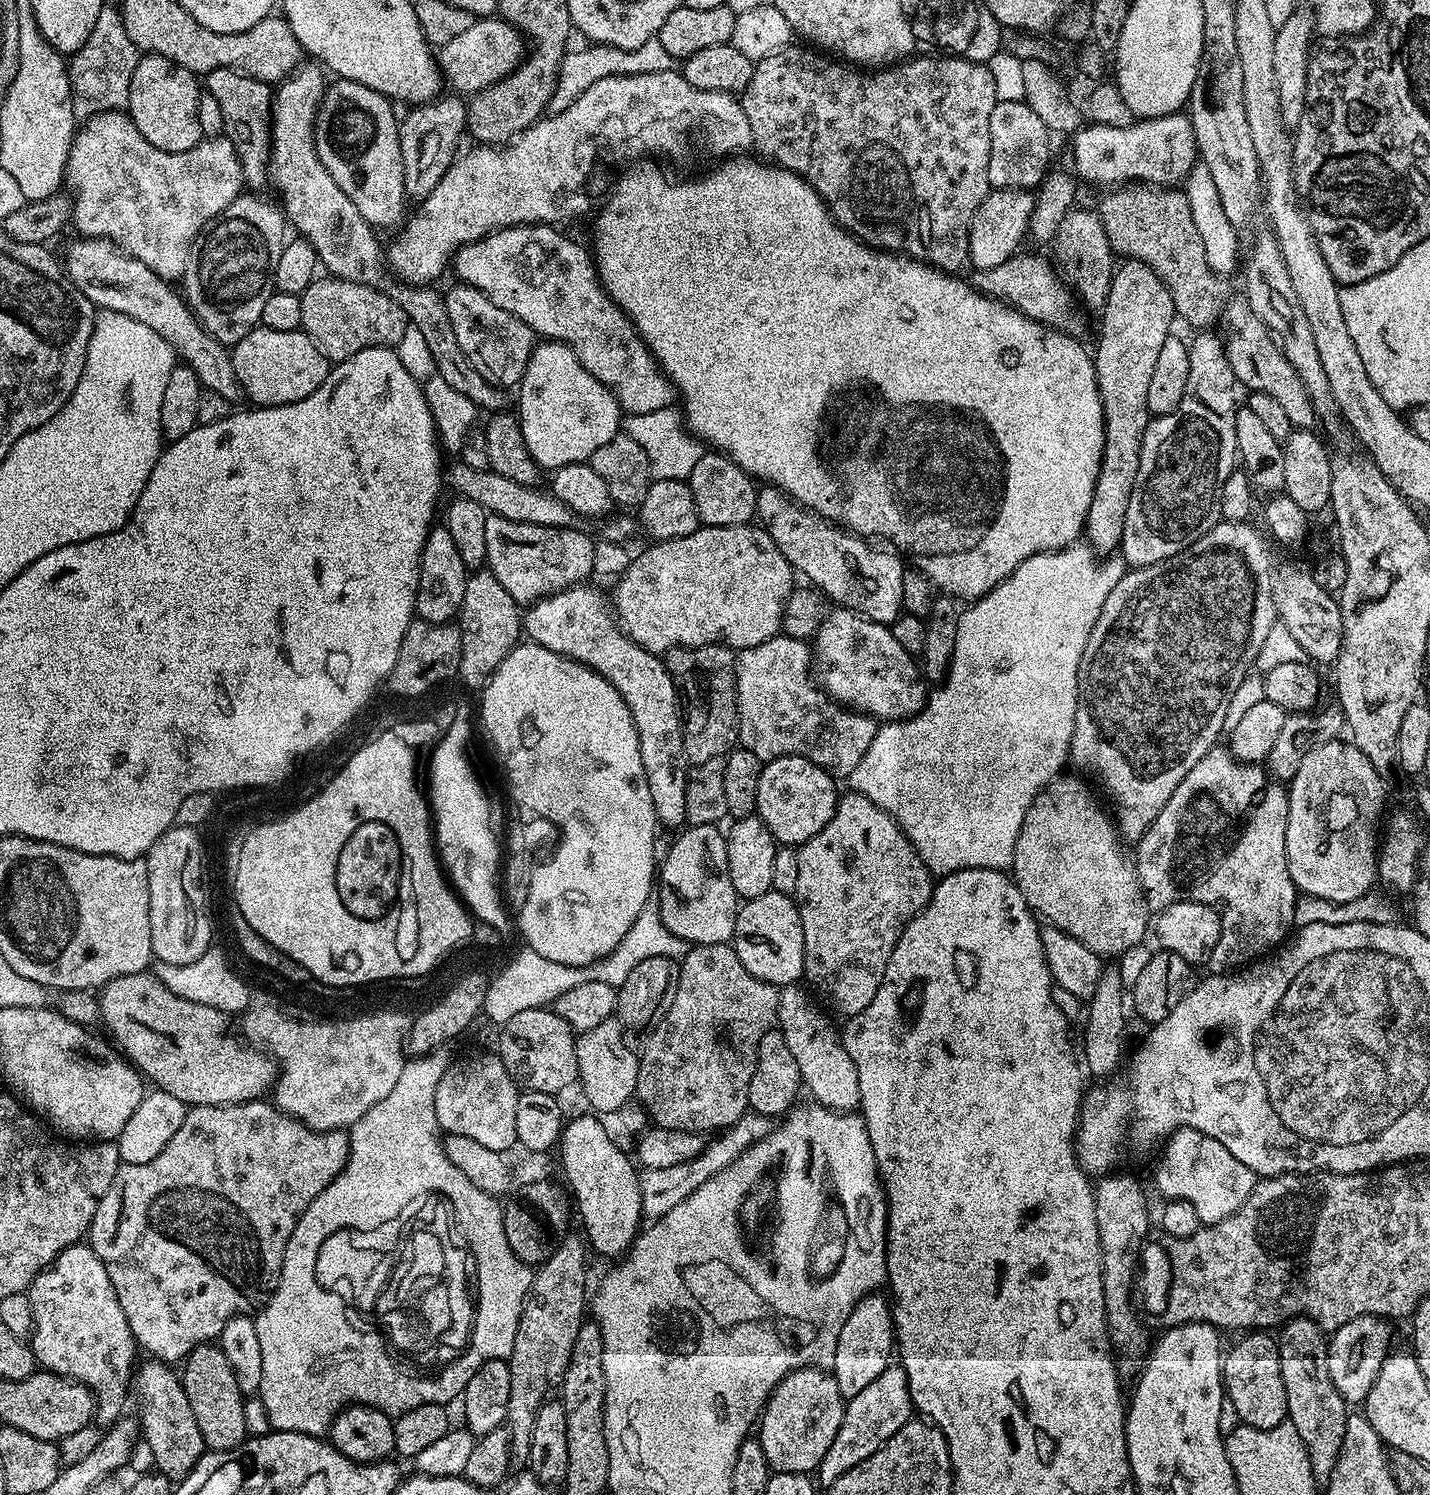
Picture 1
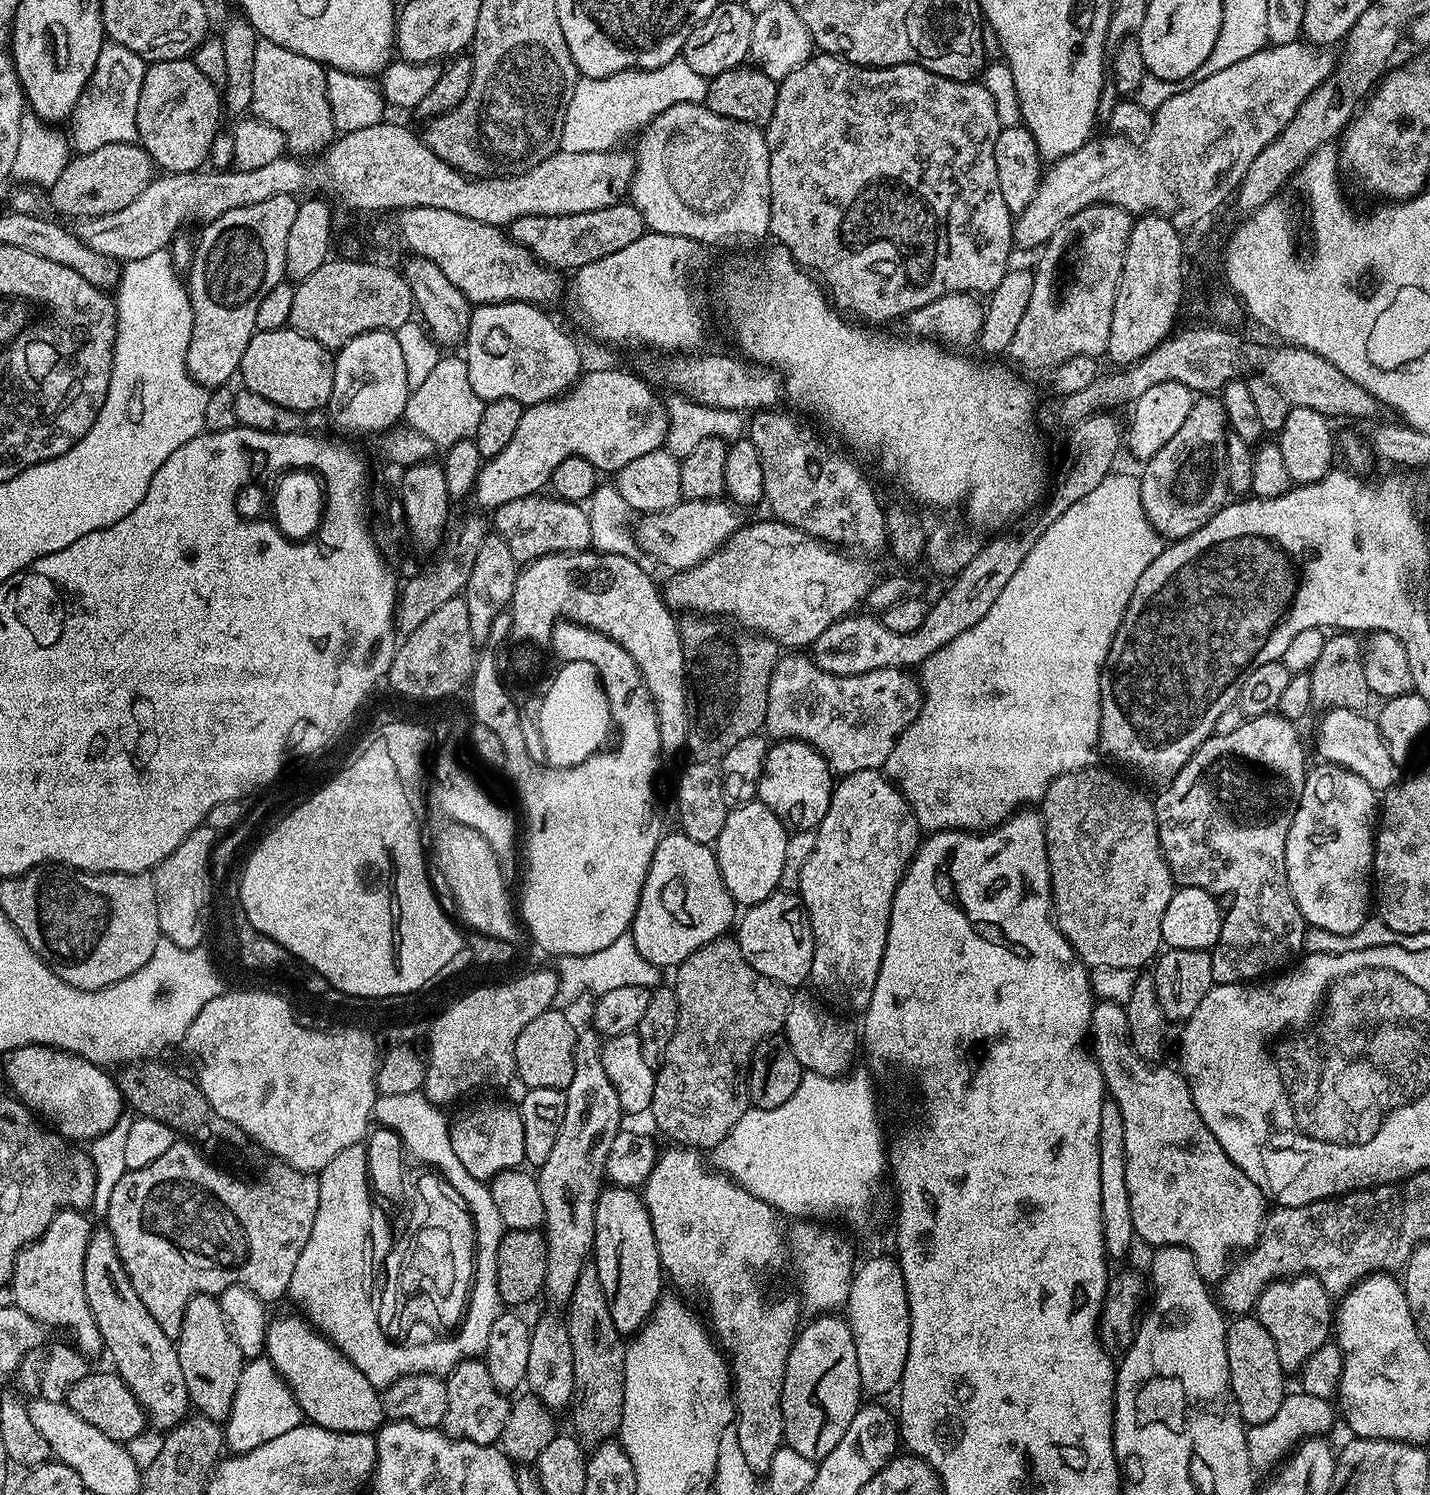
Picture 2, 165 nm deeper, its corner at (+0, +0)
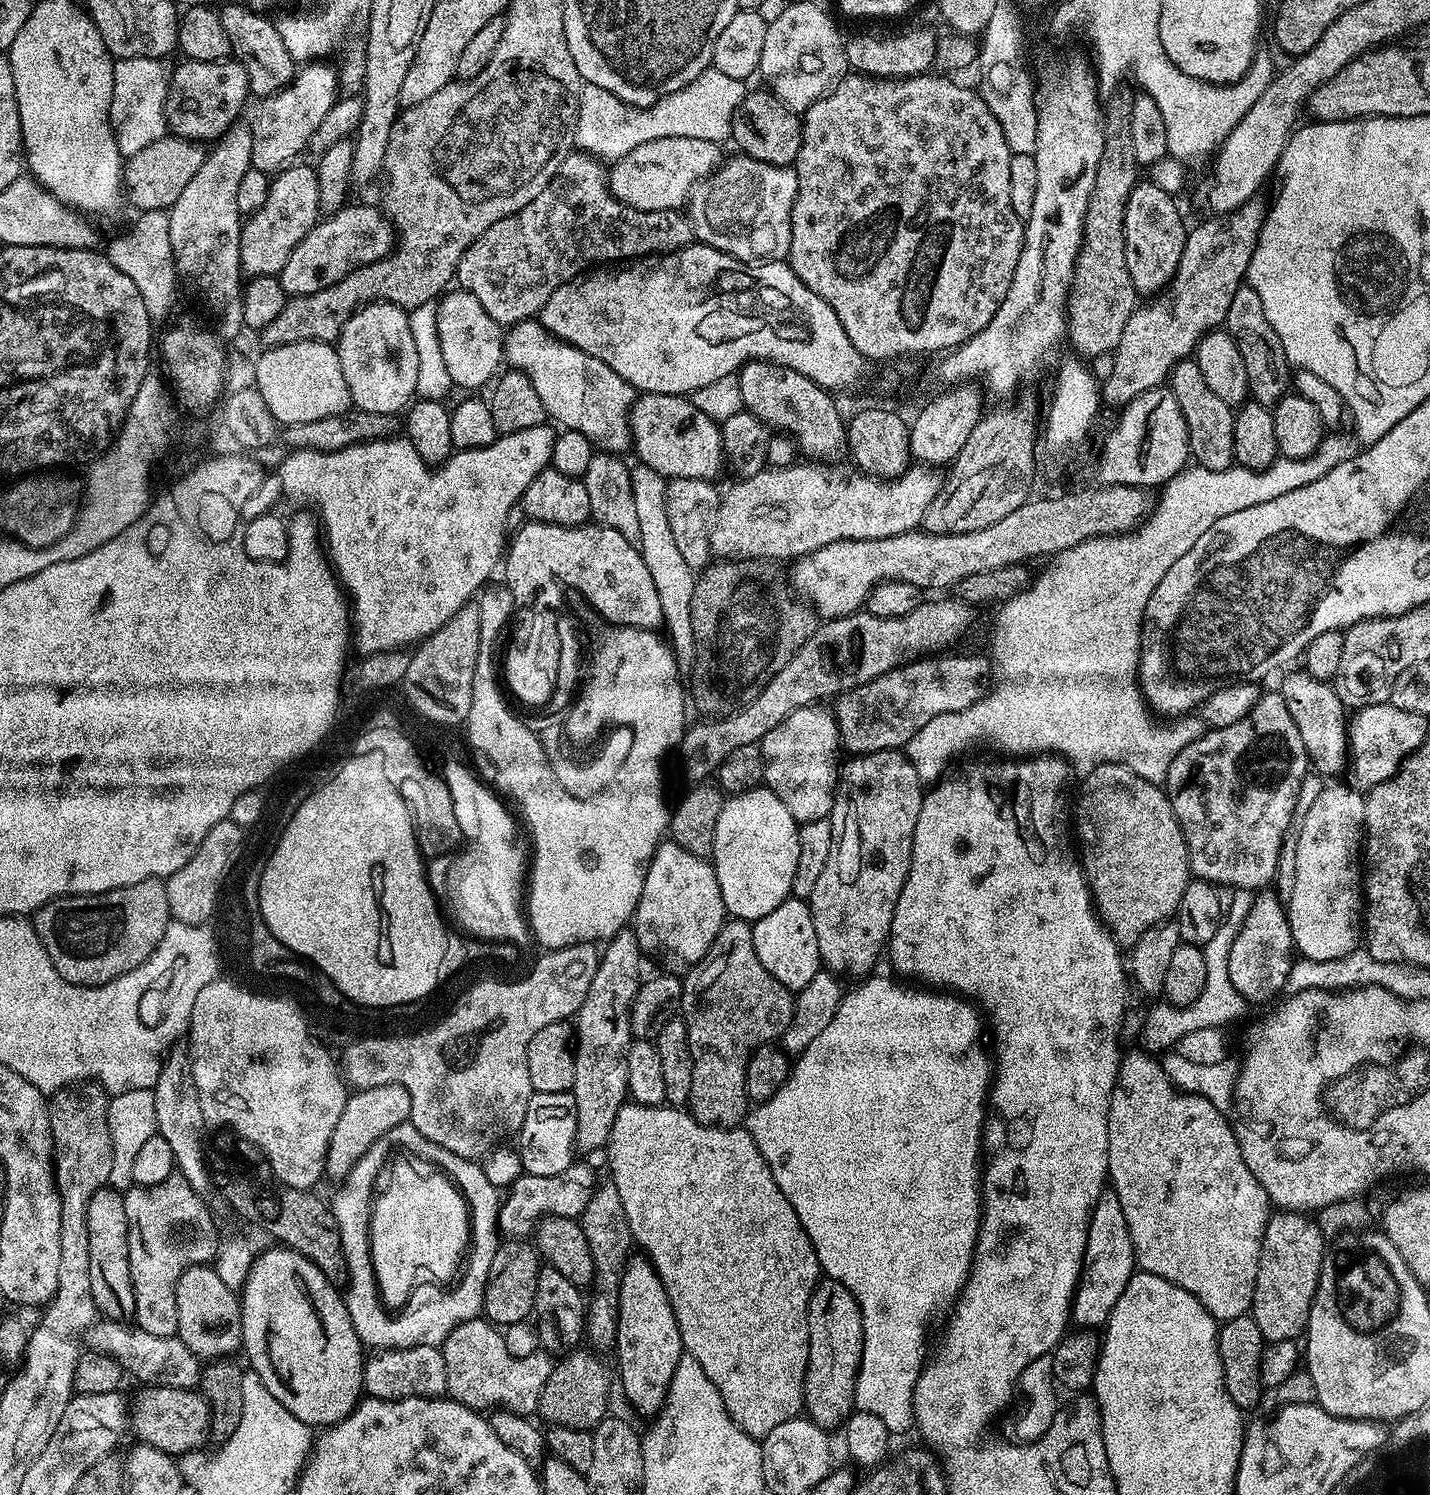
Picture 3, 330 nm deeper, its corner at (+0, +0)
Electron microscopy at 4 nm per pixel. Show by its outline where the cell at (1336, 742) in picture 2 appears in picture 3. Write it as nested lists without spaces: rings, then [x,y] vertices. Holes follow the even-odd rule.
[[[1297,670],[1297,672],[1290,673],[1278,685],[1278,691],[1280,697],[1286,702],[1286,710],[1290,710],[1290,718],[1294,718],[1294,726],[1298,726],[1302,746],[1306,746],[1309,765],[1321,777],[1339,777],[1336,775],[1343,768],[1345,771],[1350,757],[1348,754],[1346,709],[1344,703],[1338,698],[1335,687],[1331,683],[1316,680],[1303,670]]]

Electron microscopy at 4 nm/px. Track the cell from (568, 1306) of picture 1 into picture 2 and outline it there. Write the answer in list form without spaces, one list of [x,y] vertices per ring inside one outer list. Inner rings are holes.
[[[595,1030],[587,1031],[577,1035],[574,1078],[570,1078],[570,1086],[564,1092],[566,1114],[562,1118],[558,1138],[554,1138],[550,1158],[539,1165],[536,1182],[542,1194],[548,1242],[543,1295],[549,1296],[560,1306],[567,1305],[568,1299],[574,1294],[578,1274],[582,1274],[584,1265],[589,1263],[596,1247],[596,1199],[600,1196],[605,1179],[606,1154],[610,1154],[610,1146],[622,1130],[618,1094],[610,1078],[606,1078],[606,1070],[600,1061],[602,1037]]]

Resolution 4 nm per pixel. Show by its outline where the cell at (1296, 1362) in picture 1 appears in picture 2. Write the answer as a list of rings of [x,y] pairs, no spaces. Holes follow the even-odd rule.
[[[1307,1274],[1265,1284],[1254,1315],[1266,1330],[1270,1330],[1270,1338],[1274,1338],[1274,1347],[1278,1349],[1278,1362],[1282,1362],[1286,1374],[1299,1373],[1310,1354],[1329,1343],[1334,1332],[1333,1297],[1328,1295],[1318,1278]]]

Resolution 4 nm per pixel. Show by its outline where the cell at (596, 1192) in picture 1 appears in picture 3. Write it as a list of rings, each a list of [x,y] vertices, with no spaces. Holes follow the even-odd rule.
[[[636,1254],[624,1266],[620,1276],[620,1305],[616,1315],[616,1352],[615,1371],[618,1373],[618,1388],[624,1391],[628,1404],[640,1416],[655,1417],[664,1406],[668,1397],[668,1387],[674,1378],[674,1370],[681,1356],[685,1355],[684,1343],[678,1330],[678,1322],[674,1318],[674,1310],[670,1306],[670,1298],[666,1298],[666,1290],[649,1262],[647,1255]]]

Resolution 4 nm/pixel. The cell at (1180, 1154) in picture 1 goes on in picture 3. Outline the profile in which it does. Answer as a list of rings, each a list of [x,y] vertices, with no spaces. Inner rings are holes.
[[[1147,1051],[1123,1053],[1118,1070],[1116,1085],[1112,1091],[1112,1101],[1108,1107],[1108,1180],[1111,1191],[1118,1194],[1118,1202],[1122,1202],[1122,1214],[1126,1214],[1126,1226],[1130,1226],[1130,1238],[1134,1242],[1136,1267],[1141,1272],[1158,1274],[1158,1278],[1166,1278],[1166,1282],[1174,1282],[1174,1286],[1182,1286],[1217,1322],[1233,1320],[1251,1313],[1254,1298],[1254,1282],[1258,1278],[1258,1258],[1262,1250],[1262,1238],[1268,1225],[1270,1201],[1266,1190],[1254,1178],[1250,1166],[1246,1166],[1246,1158],[1242,1158],[1240,1143],[1233,1125],[1224,1117],[1225,1113],[1212,1105],[1205,1096],[1196,1096],[1192,1092],[1181,1092],[1173,1086],[1164,1072],[1163,1063],[1155,1055]]]

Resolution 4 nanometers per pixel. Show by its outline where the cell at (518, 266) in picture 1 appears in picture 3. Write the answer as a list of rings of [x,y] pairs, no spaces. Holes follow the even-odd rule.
[[[349,203],[321,219],[308,231],[306,238],[294,246],[294,254],[286,258],[286,266],[278,273],[282,290],[288,297],[314,294],[334,282],[342,282],[346,274],[389,256],[394,247],[394,224],[379,207]]]

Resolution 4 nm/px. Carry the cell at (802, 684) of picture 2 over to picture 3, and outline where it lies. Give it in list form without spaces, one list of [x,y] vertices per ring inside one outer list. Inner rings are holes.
[[[940,654],[935,658],[916,658],[911,662],[901,663],[900,667],[882,674],[877,680],[859,684],[858,687],[843,693],[835,701],[837,704],[836,708],[834,707],[836,722],[840,726],[843,751],[861,756],[887,748],[903,749],[910,742],[910,738],[914,738],[914,734],[918,734],[918,730],[922,730],[922,726],[930,722],[930,718],[938,714],[961,712],[974,702],[978,702],[986,692],[984,679],[990,676],[989,659],[985,655],[984,657],[944,655],[948,654]]]

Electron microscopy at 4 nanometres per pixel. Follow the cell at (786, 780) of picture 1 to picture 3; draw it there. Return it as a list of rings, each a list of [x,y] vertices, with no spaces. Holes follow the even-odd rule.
[[[819,703],[807,704],[782,718],[759,746],[764,759],[763,783],[778,794],[797,825],[829,819],[836,797],[838,761],[842,756],[842,737],[835,715]]]

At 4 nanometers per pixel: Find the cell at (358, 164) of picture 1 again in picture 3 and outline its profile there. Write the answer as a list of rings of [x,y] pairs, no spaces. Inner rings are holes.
[[[463,290],[452,291],[445,291],[436,304],[438,343],[442,346],[442,358],[446,361],[446,370],[457,389],[480,390],[476,388],[482,387],[488,379],[491,381],[501,371],[505,333],[502,326],[494,322],[490,314],[486,314],[482,302],[478,302],[474,294]]]

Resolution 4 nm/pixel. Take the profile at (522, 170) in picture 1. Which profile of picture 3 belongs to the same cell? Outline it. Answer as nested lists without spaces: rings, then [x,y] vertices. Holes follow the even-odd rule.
[[[737,154],[723,161],[706,180],[696,185],[686,204],[686,215],[692,223],[692,235],[701,244],[709,244],[739,260],[763,262],[783,261],[790,250],[790,214],[798,194],[795,167],[780,167],[758,161],[745,154]]]

